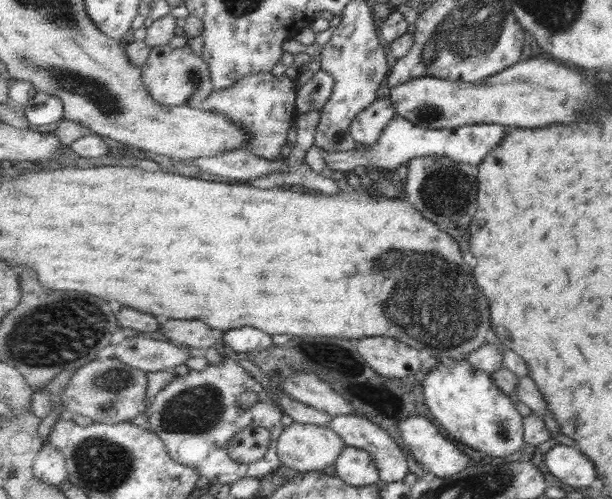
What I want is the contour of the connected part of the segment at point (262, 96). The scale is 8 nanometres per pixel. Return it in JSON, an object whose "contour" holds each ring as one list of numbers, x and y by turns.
{"contour":[[280,70,250,74,233,87,226,90,213,90,214,93,206,100,202,108,224,114,224,117,241,125,250,134,251,141,248,140,242,149,265,157,267,160,278,161,283,159,281,150,287,144,289,124,293,118,297,121,297,116,301,114,296,105,298,96,296,83,296,79,289,78]]}

